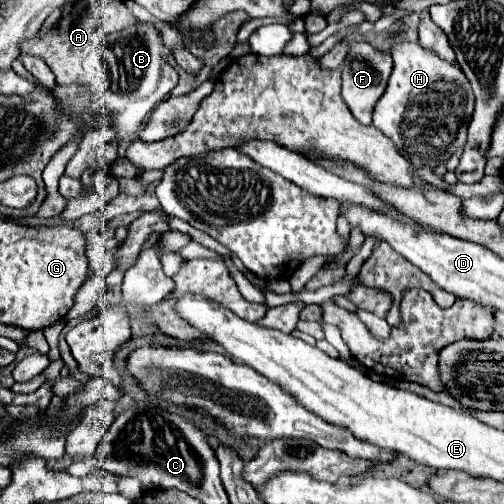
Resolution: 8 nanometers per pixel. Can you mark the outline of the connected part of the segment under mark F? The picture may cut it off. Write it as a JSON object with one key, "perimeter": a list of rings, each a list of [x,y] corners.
{"perimeter":[[[352,42],[348,48],[348,54],[342,62],[342,98],[346,106],[350,108],[352,116],[360,124],[372,124],[372,108],[378,102],[378,98],[386,90],[388,76],[392,72],[392,56],[380,50],[374,50],[368,42]]]}

